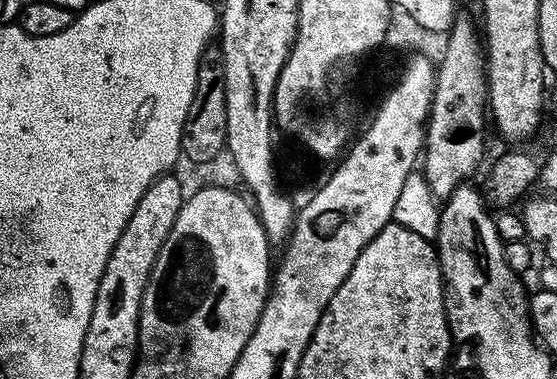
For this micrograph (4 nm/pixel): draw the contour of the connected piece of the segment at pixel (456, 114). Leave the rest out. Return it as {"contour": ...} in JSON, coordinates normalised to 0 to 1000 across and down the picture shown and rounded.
{"contour":[[[820,45],[810,87],[803,92],[804,113],[797,121],[797,145],[783,174],[783,219],[776,245],[776,293],[768,301],[765,335],[765,383],[758,398],[758,456],[772,485],[776,512],[786,528],[803,528],[824,491],[835,488],[855,449],[855,435],[869,417],[869,301],[873,311],[873,251],[876,243],[876,198],[873,193],[873,132],[865,119],[864,92],[849,63]]]}

